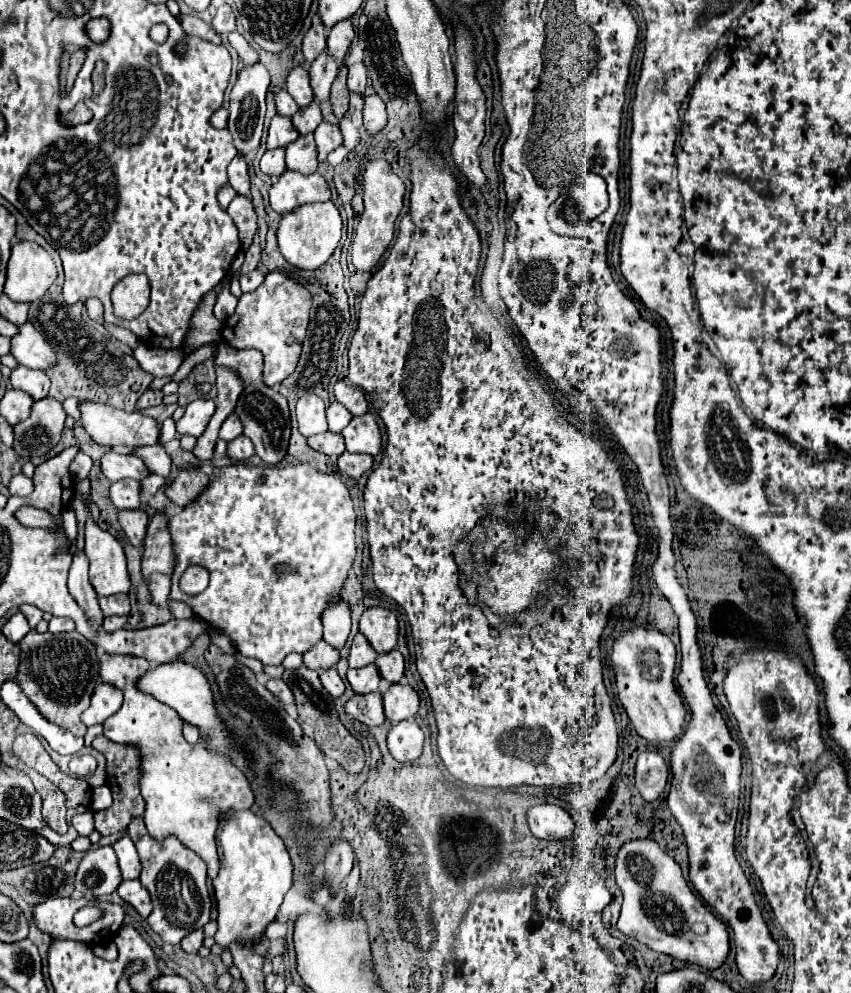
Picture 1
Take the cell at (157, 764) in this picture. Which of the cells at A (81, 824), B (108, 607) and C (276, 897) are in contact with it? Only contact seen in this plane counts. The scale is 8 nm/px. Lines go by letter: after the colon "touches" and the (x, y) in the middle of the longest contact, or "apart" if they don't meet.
A: apart
B: apart
C: touches (216, 838)

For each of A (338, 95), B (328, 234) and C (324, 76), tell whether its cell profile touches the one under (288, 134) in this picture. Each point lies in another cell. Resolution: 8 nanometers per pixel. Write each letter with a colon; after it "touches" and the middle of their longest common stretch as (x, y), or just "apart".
A: apart
B: apart
C: apart

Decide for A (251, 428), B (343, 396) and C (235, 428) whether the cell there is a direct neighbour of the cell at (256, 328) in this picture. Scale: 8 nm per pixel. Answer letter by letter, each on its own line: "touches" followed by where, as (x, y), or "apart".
A: touches (265, 383)
B: apart
C: apart

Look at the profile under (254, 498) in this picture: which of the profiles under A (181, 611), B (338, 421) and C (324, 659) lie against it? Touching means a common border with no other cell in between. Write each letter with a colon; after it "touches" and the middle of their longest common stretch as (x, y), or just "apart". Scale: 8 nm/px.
A: touches (186, 603)
B: apart
C: touches (312, 646)

